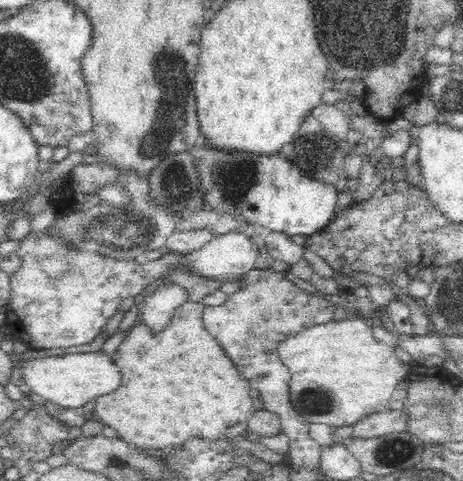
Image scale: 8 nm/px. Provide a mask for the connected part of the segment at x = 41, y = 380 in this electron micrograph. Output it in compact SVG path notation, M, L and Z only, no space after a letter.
M105 352L72 353L47 358L23 358L16 366L31 393L62 408L79 408L99 396L114 392L121 384L121 373Z

